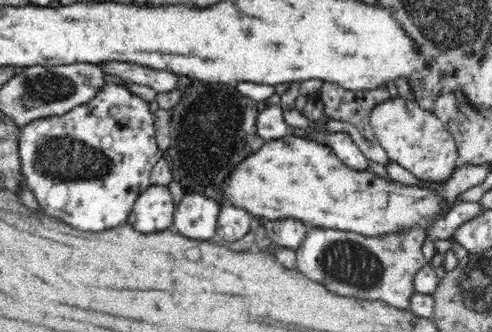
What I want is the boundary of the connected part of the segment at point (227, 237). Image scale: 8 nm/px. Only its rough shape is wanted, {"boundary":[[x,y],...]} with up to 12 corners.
{"boundary":[[221,204],[216,239],[240,240],[251,219],[243,208]]}

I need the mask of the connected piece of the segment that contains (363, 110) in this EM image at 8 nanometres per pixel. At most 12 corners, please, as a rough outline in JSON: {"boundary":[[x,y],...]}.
{"boundary":[[324,82],[324,116],[374,139],[371,110],[390,99],[386,85],[349,91]]}

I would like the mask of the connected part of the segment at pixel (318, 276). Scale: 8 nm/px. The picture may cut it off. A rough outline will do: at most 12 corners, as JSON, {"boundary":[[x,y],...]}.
{"boundary":[[309,227],[295,250],[330,292],[408,309],[427,229]]}

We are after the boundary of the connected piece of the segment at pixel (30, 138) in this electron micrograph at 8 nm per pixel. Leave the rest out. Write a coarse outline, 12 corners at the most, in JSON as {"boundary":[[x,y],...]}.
{"boundary":[[104,83],[25,124],[20,170],[80,230],[126,223],[164,157],[148,103]]}

